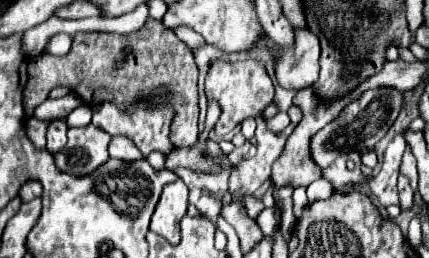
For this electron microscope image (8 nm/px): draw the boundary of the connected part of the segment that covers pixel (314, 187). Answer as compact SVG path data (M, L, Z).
M317 179L315 183L311 183L307 187L307 197L309 201L315 201L315 199L329 199L331 193L335 193L333 185L327 181L327 179Z

